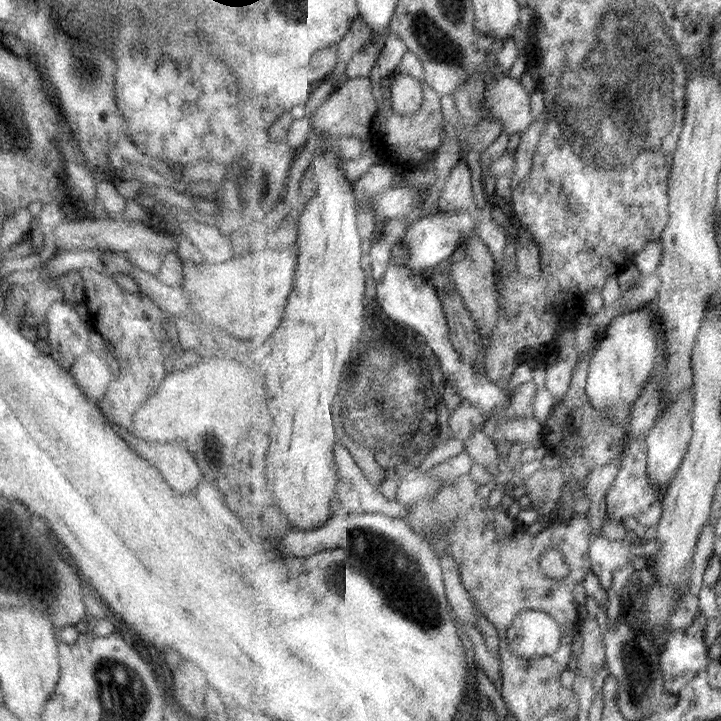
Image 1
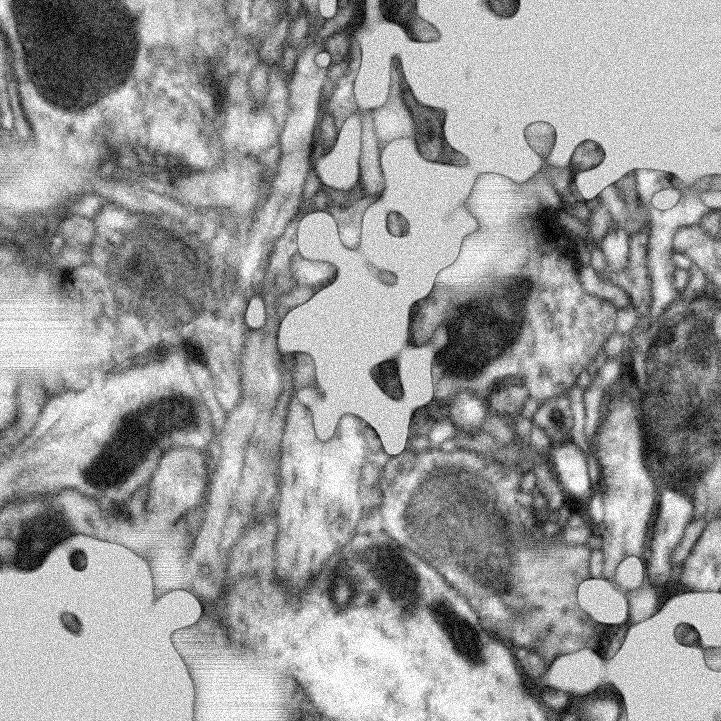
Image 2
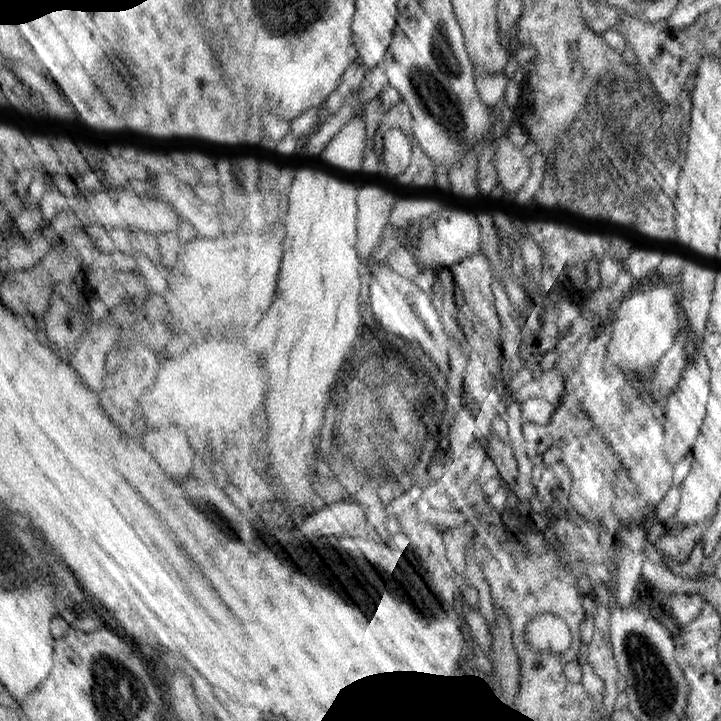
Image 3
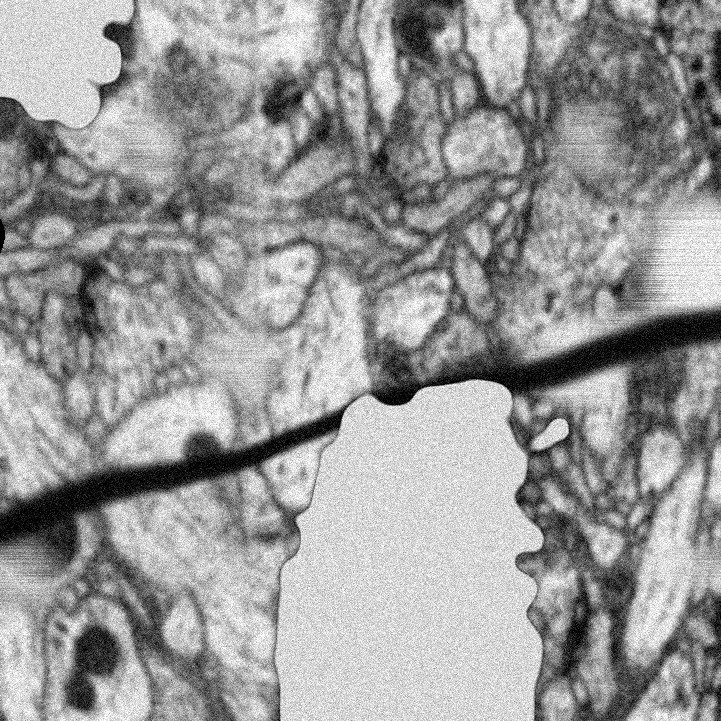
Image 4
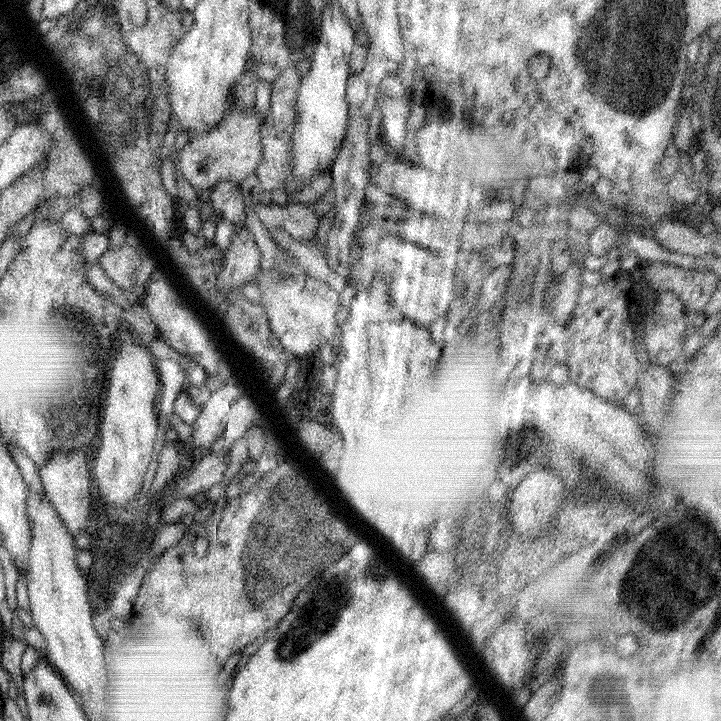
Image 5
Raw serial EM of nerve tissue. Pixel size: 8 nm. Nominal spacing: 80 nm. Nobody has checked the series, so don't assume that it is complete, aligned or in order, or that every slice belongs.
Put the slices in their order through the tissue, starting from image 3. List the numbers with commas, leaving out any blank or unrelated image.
3, 1, 4, 5, 2

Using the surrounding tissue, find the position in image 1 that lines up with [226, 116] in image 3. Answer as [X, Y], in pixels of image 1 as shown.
[241, 95]

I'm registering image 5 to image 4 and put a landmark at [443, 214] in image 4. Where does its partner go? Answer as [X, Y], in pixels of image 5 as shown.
[263, 217]

